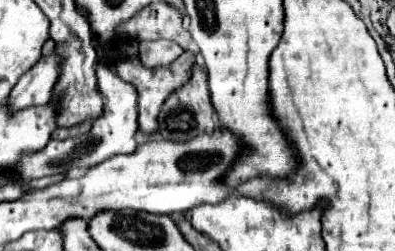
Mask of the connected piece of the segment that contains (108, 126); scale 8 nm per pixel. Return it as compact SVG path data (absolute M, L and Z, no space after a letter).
M103 61L97 65L97 81L99 81L99 91L105 97L105 111L103 117L95 121L89 133L77 137L77 139L65 139L65 141L55 141L51 139L49 145L33 155L27 155L21 159L19 173L21 177L29 179L39 179L45 175L55 175L55 173L67 173L73 167L93 167L107 157L119 155L119 153L131 153L137 149L135 145L135 131L137 131L137 91L131 83L119 79Z

